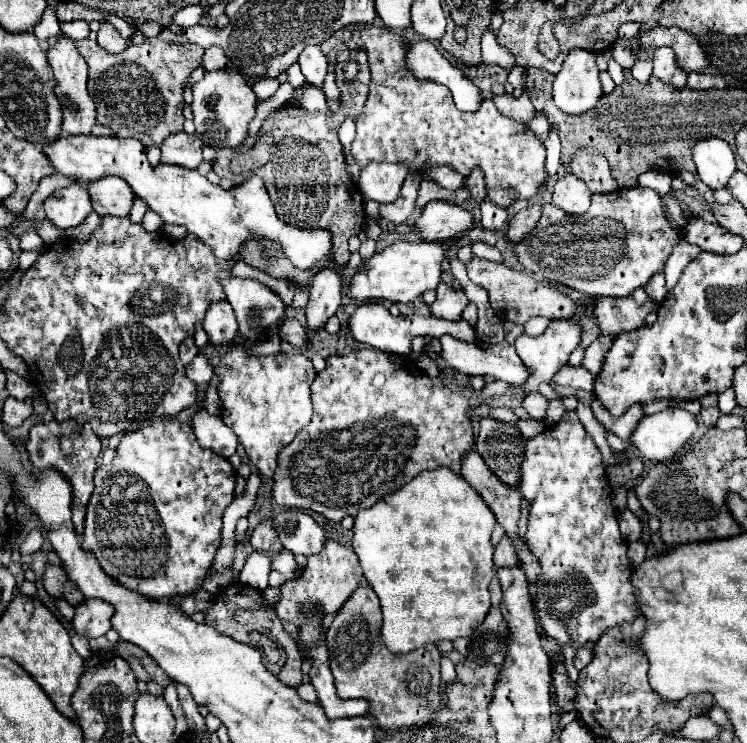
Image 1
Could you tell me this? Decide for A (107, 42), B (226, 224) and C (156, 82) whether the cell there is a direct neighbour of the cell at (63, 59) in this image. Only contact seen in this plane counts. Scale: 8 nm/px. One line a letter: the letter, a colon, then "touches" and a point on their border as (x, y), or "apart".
A: apart
B: touches (77, 134)
C: touches (87, 80)

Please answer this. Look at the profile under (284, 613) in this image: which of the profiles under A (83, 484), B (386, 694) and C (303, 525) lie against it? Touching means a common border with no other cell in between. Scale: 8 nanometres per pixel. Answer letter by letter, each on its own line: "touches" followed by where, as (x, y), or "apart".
A: apart
B: touches (350, 595)
C: touches (320, 552)

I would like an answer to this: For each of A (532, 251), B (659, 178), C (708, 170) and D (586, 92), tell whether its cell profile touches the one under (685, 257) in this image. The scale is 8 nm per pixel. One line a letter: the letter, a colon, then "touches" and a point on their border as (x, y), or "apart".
A: touches (670, 254)
B: apart
C: apart
D: apart

